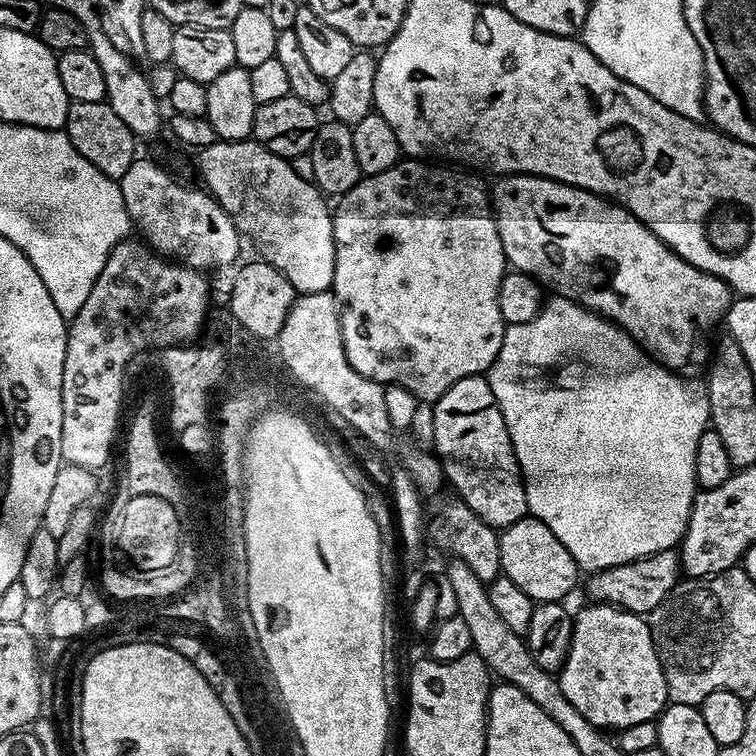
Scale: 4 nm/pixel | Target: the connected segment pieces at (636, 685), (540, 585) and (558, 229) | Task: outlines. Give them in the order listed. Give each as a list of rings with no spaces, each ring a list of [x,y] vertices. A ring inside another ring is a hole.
[[[592,602],[587,606],[589,608],[582,609],[580,613],[577,611],[572,621],[570,650],[564,667],[558,673],[562,694],[570,698],[570,706],[574,706],[574,710],[578,710],[582,718],[586,718],[601,730],[619,730],[634,726],[638,722],[656,720],[669,703],[669,699],[666,678],[662,674],[662,666],[654,650],[647,619],[635,612],[616,608],[613,604]]]
[[[523,516],[509,528],[499,533],[501,546],[501,568],[503,575],[518,586],[518,590],[526,590],[526,594],[534,602],[560,602],[572,592],[576,584],[578,569],[574,558],[570,558],[570,550],[554,538],[550,526],[546,526],[535,516]]]
[[[517,174],[515,176],[502,176],[495,181],[496,185],[490,188],[490,203],[492,215],[496,217],[498,226],[498,238],[502,238],[502,250],[504,259],[515,271],[530,274],[549,293],[557,296],[564,296],[567,300],[573,300],[575,304],[580,304],[584,308],[589,308],[591,312],[597,312],[606,320],[611,320],[622,330],[626,330],[635,340],[640,343],[640,347],[658,363],[665,368],[673,370],[688,370],[691,364],[700,364],[704,360],[704,348],[700,344],[692,344],[692,335],[695,332],[708,332],[717,323],[721,323],[722,317],[728,311],[729,304],[734,299],[734,293],[722,278],[711,276],[708,272],[698,270],[690,262],[686,262],[679,254],[672,251],[667,244],[661,242],[651,230],[643,224],[637,216],[632,216],[619,204],[602,196],[597,196],[595,192],[588,192],[585,188],[575,188],[573,184],[559,184],[557,180],[547,180],[545,176],[526,176]]]

